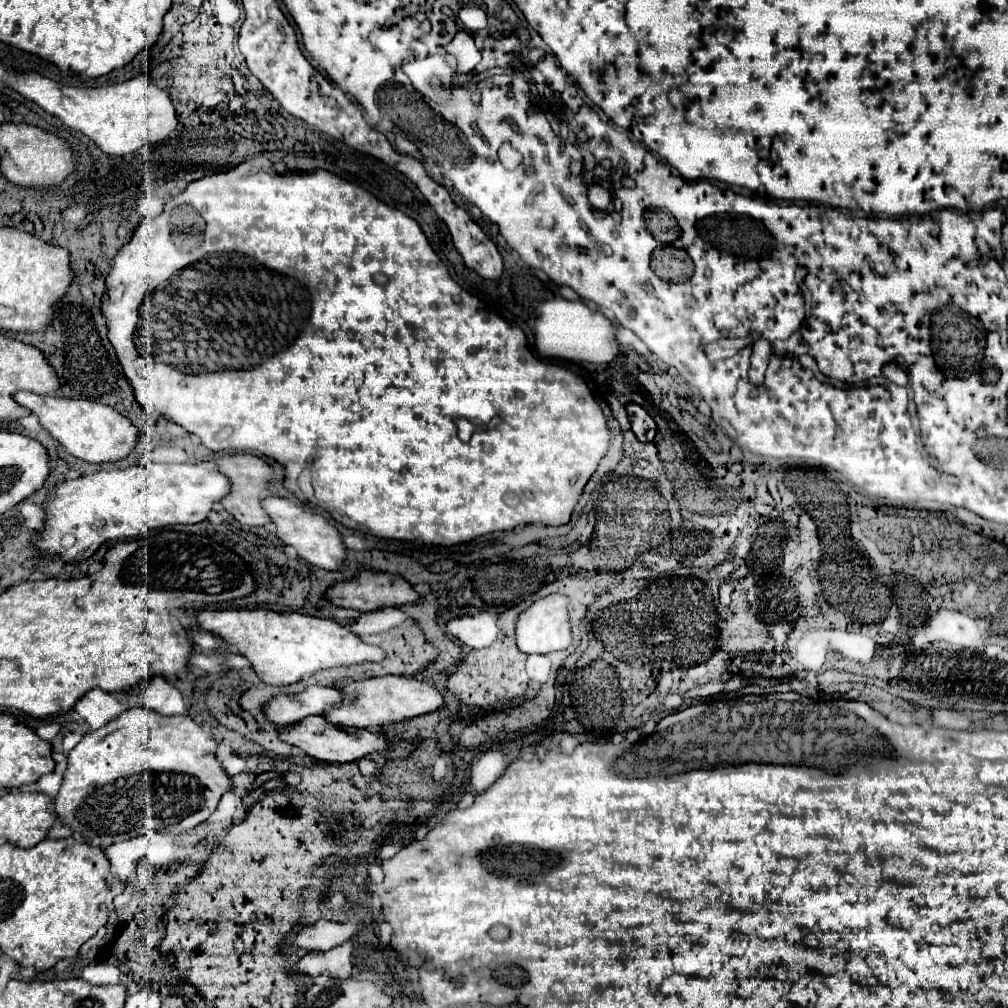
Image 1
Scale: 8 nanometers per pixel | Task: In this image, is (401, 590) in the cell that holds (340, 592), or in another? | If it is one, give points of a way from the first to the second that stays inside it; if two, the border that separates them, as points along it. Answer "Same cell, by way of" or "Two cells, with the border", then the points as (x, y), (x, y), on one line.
Same cell, by way of (370, 595)

